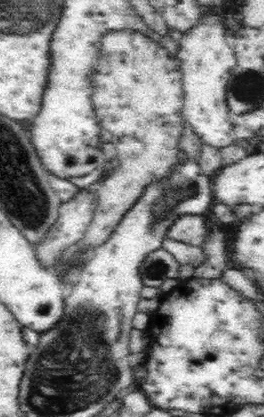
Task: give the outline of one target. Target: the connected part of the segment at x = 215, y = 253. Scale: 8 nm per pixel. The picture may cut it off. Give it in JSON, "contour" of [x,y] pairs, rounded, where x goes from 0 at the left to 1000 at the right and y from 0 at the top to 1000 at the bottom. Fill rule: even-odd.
{"contour":[[[830,542],[826,547],[818,547],[803,559],[799,566],[792,568],[792,576],[780,576],[773,585],[761,588],[761,592],[769,592],[777,597],[777,604],[784,607],[784,624],[777,626],[777,633],[769,638],[758,638],[754,643],[742,643],[739,647],[727,647],[716,655],[705,655],[697,659],[697,664],[705,664],[705,659],[716,659],[723,664],[735,667],[769,667],[780,671],[799,671],[799,669],[845,669],[845,650],[871,640],[871,631],[867,631],[867,592],[864,588],[848,588],[848,578],[856,578],[856,564],[848,564],[848,554],[841,554],[841,549],[856,549],[852,547],[837,547],[837,542]]]}

